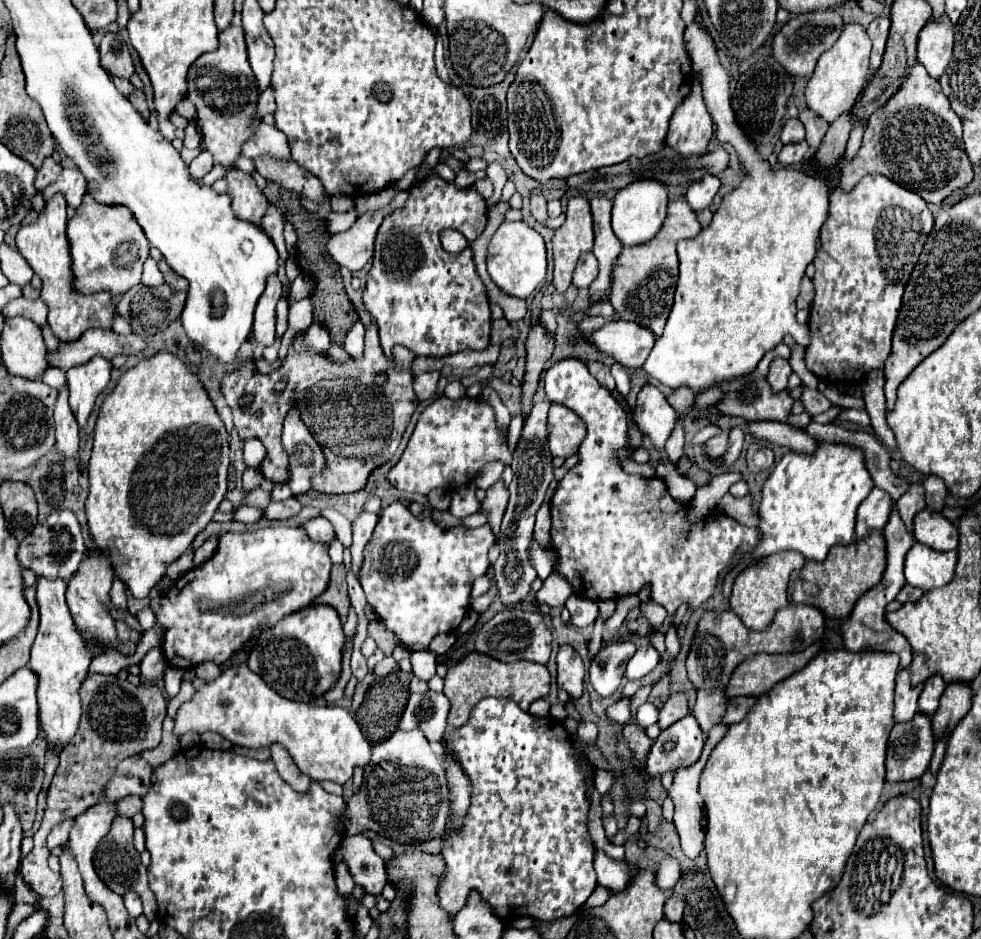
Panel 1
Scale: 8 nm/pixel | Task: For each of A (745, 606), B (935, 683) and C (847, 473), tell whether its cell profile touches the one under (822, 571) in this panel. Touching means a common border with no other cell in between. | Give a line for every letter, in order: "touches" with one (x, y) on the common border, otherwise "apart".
A: touches (789, 579)
B: apart
C: touches (828, 552)

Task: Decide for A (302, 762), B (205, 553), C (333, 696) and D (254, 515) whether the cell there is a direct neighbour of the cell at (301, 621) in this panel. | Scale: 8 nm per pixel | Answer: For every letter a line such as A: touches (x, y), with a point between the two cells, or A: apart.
A: touches (275, 689)
B: apart
C: touches (339, 675)
D: apart

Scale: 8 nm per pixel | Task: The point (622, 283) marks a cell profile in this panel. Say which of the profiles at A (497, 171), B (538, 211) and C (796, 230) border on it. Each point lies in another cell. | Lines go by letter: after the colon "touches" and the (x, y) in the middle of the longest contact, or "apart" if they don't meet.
A: apart
B: apart
C: touches (677, 274)

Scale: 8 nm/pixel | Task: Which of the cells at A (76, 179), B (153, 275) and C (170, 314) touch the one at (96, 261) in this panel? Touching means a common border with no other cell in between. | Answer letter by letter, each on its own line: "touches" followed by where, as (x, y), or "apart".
A: touches (82, 199)
B: touches (143, 269)
C: touches (126, 290)

